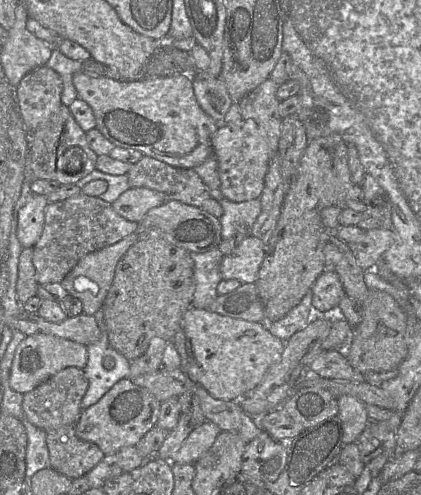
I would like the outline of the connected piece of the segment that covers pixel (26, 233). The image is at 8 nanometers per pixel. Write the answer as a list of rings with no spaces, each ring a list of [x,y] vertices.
[[[31,193],[25,205],[18,212],[17,238],[23,248],[34,247],[43,231],[45,195]]]

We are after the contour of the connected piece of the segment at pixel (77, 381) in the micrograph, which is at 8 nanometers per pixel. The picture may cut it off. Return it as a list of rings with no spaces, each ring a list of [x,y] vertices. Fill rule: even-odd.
[[[64,368],[23,396],[22,409],[26,419],[45,433],[65,425],[75,425],[76,429],[76,423],[82,412],[81,401],[88,385],[88,379],[82,369]]]

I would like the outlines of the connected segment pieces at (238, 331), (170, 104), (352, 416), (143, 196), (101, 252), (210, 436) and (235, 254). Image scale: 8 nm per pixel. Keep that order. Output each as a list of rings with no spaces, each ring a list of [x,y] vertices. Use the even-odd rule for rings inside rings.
[[[206,308],[187,309],[183,331],[188,377],[211,396],[224,401],[239,401],[255,389],[269,368],[280,361],[285,348],[285,342],[270,332],[267,323],[232,318]]]
[[[79,71],[73,75],[73,84],[78,97],[92,108],[96,128],[115,146],[138,150],[144,155],[183,169],[194,169],[213,154],[212,137],[219,124],[198,104],[190,74],[179,73],[140,80],[117,80]]]
[[[342,395],[338,398],[338,406],[338,417],[343,428],[343,445],[357,442],[370,422],[366,404],[352,396]]]
[[[130,187],[111,205],[121,217],[139,223],[150,209],[164,202],[165,198],[158,191],[144,187]]]
[[[137,233],[130,234],[115,244],[84,255],[61,281],[68,294],[78,298],[83,305],[83,313],[95,315],[102,309],[105,298],[112,285],[119,260],[137,240]]]
[[[207,420],[195,427],[179,448],[169,458],[171,464],[194,464],[212,446],[221,432],[213,422]]]
[[[250,234],[230,254],[223,256],[220,263],[222,278],[256,284],[264,257],[264,243]]]

